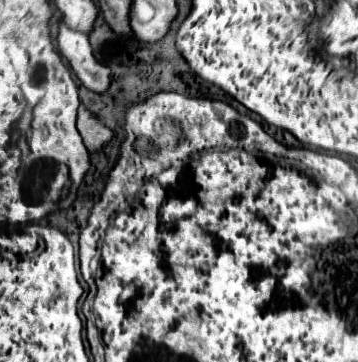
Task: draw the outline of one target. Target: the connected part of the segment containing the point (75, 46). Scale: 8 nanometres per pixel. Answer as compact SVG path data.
M60 23L58 51L70 63L76 77L82 81L82 85L86 89L90 89L94 93L106 93L108 91L110 69L106 65L100 65L94 59L92 47L88 43L88 35L72 31L64 23Z

